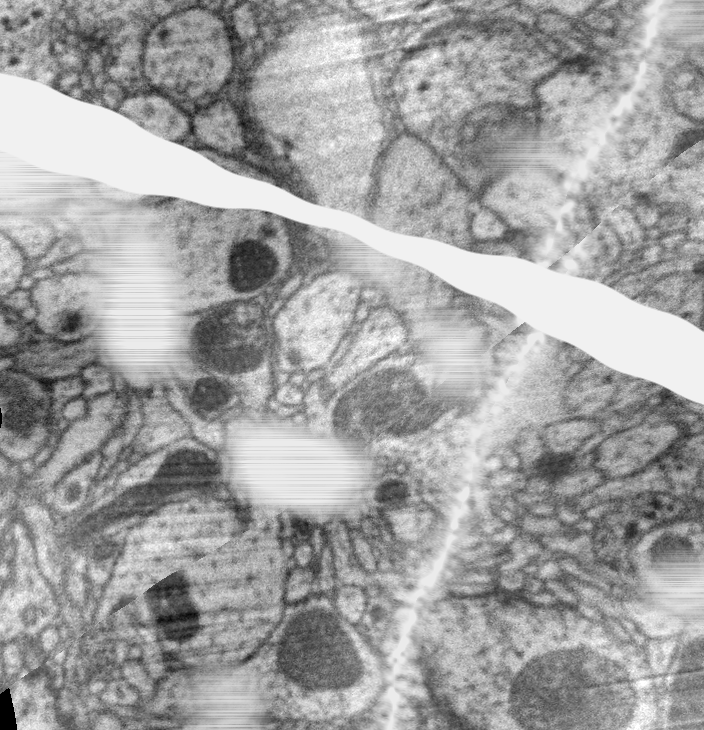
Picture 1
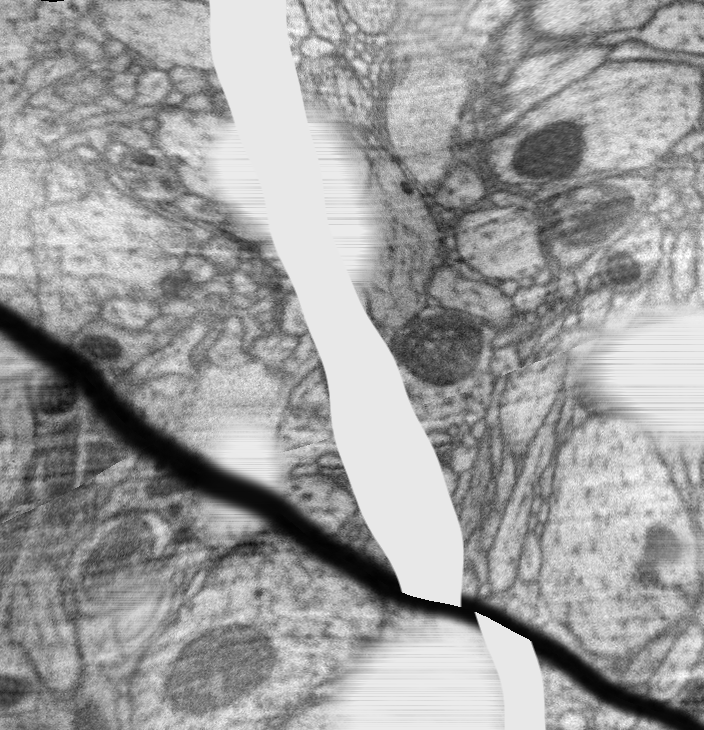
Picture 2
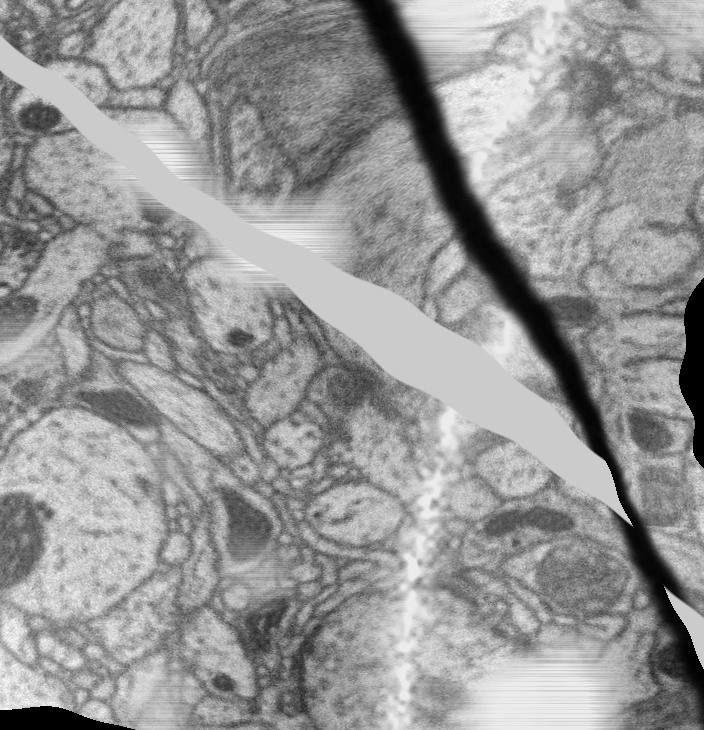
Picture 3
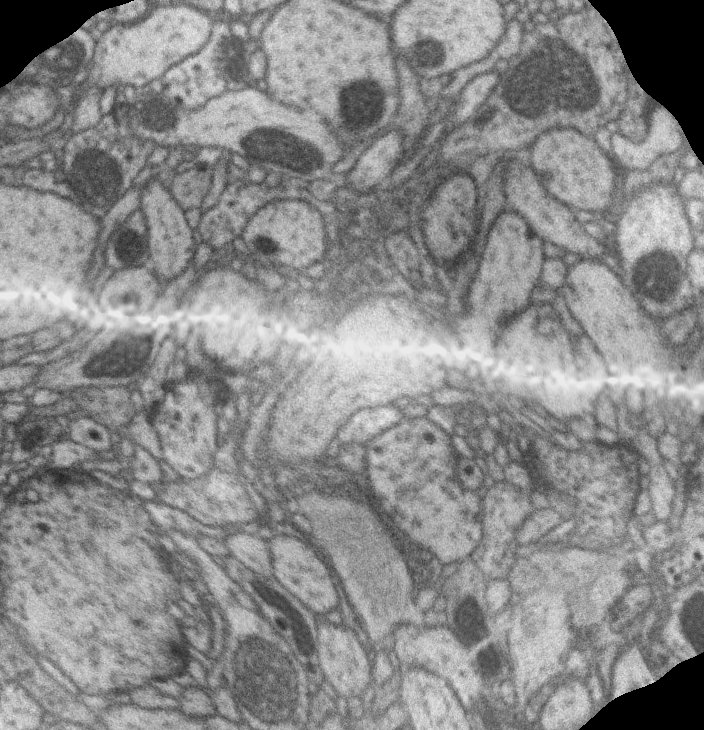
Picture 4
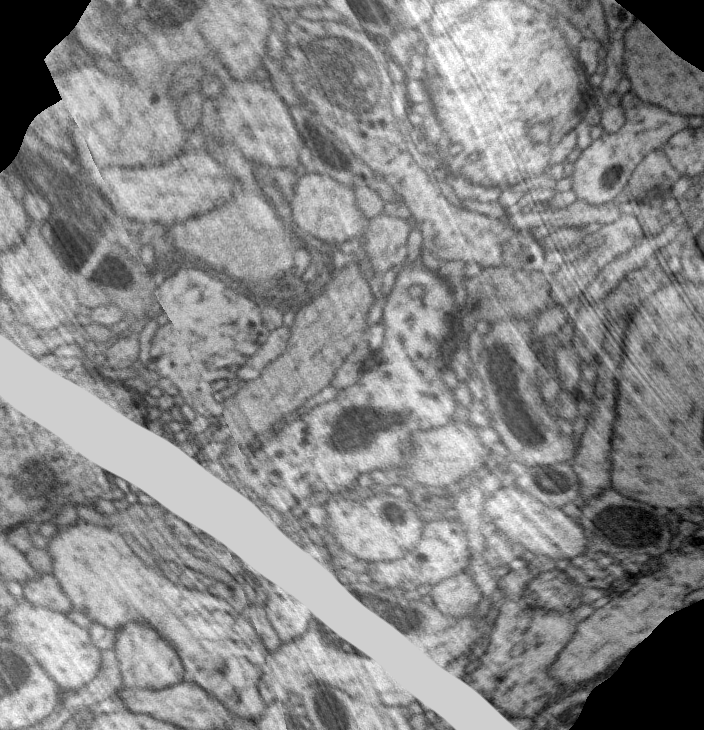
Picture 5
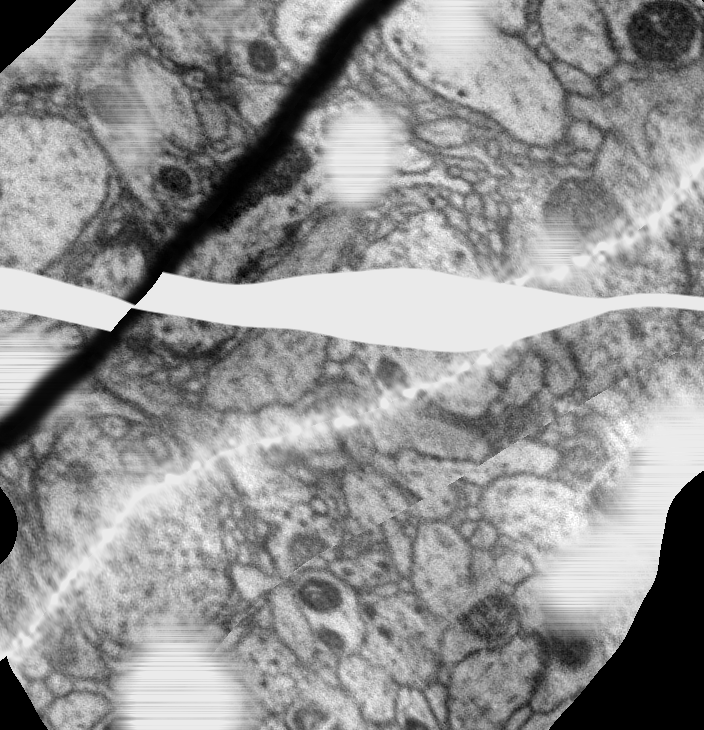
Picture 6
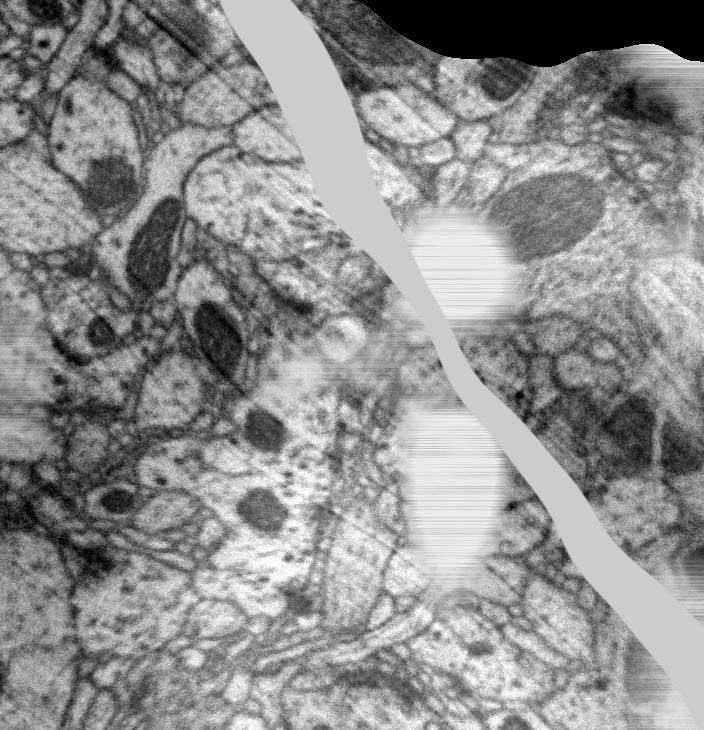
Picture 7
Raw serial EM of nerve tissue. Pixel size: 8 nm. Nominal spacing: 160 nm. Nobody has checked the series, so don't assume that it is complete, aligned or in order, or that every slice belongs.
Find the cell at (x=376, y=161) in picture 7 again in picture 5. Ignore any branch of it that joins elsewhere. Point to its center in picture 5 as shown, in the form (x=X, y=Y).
(x=104, y=577)

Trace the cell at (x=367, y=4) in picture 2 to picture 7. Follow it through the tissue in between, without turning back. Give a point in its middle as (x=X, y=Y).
(x=220, y=99)

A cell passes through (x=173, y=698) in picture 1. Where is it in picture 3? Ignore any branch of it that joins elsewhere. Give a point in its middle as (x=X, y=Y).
(x=209, y=646)

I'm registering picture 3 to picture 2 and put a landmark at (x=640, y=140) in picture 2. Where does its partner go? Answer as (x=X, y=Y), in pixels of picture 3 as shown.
(x=105, y=211)

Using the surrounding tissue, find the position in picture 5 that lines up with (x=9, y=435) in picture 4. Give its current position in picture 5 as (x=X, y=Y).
(x=571, y=206)

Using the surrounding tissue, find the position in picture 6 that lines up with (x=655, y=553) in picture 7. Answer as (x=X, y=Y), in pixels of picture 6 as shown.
(x=516, y=551)

